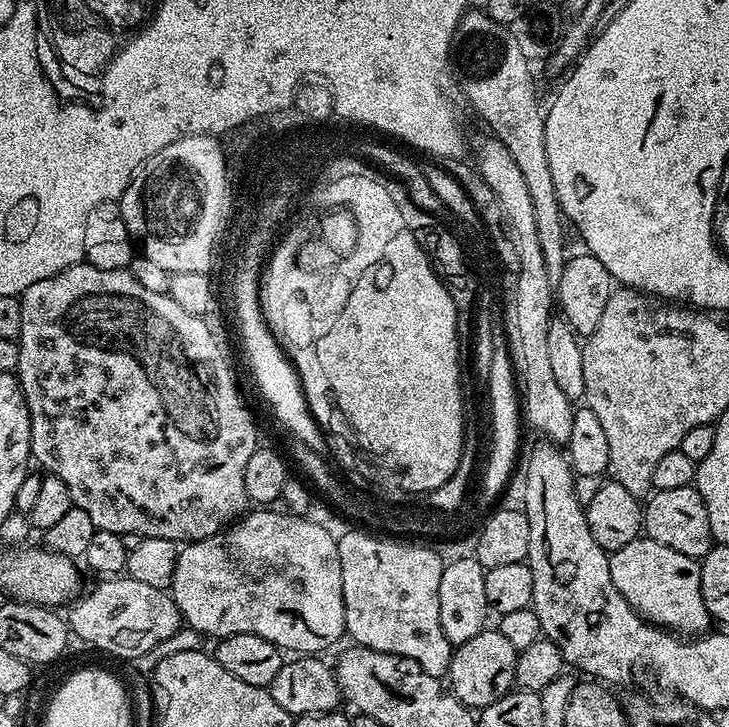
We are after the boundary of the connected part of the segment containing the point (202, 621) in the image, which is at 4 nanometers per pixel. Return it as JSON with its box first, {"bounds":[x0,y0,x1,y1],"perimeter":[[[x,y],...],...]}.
{"bounds":[170,511,346,654],"perimeter":[[[252,511],[214,535],[185,543],[177,551],[170,585],[172,601],[178,606],[183,623],[201,637],[258,634],[258,638],[274,642],[288,654],[323,653],[324,632],[343,633],[346,622],[338,542],[308,516]]]}

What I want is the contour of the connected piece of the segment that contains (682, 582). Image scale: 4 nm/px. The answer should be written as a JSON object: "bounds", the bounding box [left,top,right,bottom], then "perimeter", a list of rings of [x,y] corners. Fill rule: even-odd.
{"bounds":[608,538,710,638],"perimeter":[[[638,538],[608,558],[610,578],[626,598],[628,605],[647,620],[665,630],[695,638],[709,631],[710,617],[706,602],[702,602],[700,560],[695,556],[678,554],[670,546],[662,546],[647,538]]]}

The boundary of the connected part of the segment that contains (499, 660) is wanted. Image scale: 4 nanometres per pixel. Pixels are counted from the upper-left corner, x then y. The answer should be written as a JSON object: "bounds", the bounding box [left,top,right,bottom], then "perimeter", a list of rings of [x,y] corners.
{"bounds":[446,630,518,710],"perimeter":[[[499,630],[479,632],[477,636],[470,638],[470,642],[455,645],[452,661],[446,673],[452,695],[473,710],[498,702],[498,698],[513,691],[516,683],[517,655],[518,650],[510,646],[507,638],[502,638]]]}

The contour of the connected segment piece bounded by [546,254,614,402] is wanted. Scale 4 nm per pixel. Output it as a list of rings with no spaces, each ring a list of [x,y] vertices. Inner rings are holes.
[[[591,254],[584,256],[574,255],[567,261],[565,269],[562,270],[562,278],[554,290],[555,299],[558,301],[558,308],[564,311],[568,324],[559,318],[553,318],[550,322],[550,330],[546,330],[548,340],[550,367],[554,378],[561,388],[562,394],[573,402],[579,401],[586,390],[586,381],[582,371],[582,340],[587,338],[598,326],[602,319],[602,310],[606,310],[606,302],[610,302],[610,294],[614,291],[614,281],[610,270],[598,262]]]

